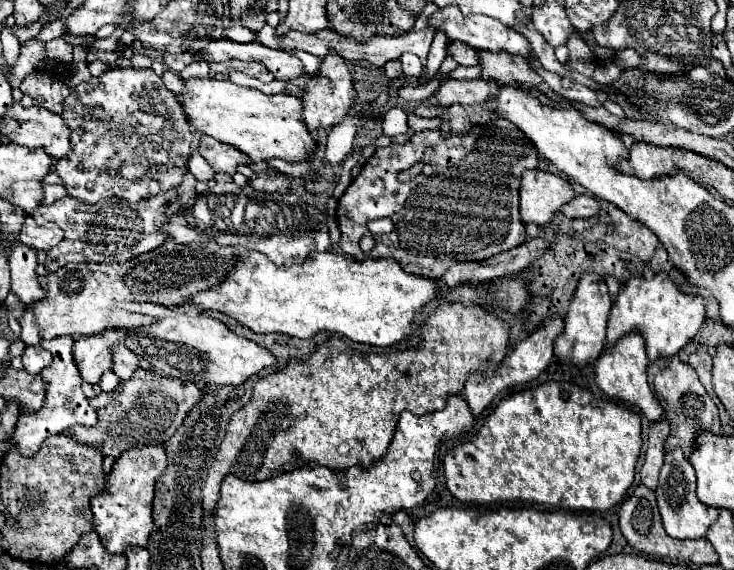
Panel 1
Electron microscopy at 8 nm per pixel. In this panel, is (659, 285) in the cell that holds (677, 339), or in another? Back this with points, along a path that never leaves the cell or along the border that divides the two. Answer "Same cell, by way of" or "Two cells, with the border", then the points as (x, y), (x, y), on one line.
Same cell, by way of (675, 332), (673, 312)

